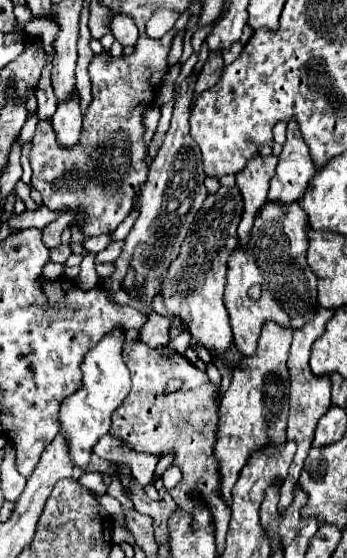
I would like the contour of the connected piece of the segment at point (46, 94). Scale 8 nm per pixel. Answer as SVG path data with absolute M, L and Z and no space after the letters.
M48 61L48 67L46 67L46 73L42 77L42 81L38 83L38 91L36 91L36 97L38 97L38 109L36 109L36 117L38 121L50 121L50 117L56 113L56 97L50 89L50 65L52 61Z

